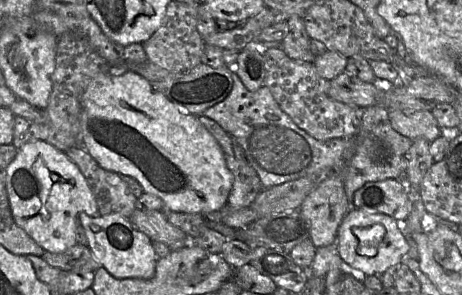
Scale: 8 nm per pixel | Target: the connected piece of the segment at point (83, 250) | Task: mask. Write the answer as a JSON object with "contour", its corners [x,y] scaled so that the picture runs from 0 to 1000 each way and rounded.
{"contour":[[[165,824],[134,858],[97,851],[89,868],[108,902],[132,919],[197,915],[208,919],[219,895],[206,878],[190,834]]]}

